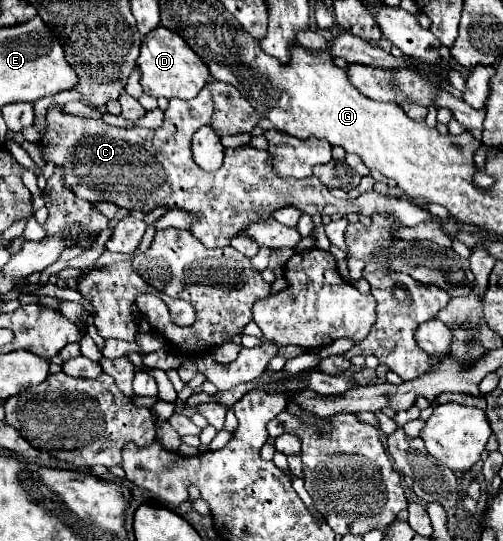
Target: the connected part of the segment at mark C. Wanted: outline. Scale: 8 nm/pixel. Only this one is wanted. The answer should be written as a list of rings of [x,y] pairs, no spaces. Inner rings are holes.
[[[203,87],[195,99],[171,99],[169,109],[165,111],[165,121],[155,131],[143,127],[119,129],[101,119],[65,115],[61,113],[61,107],[51,107],[47,111],[47,133],[41,141],[41,149],[45,161],[63,165],[65,185],[85,201],[109,201],[127,209],[155,209],[165,205],[197,213],[201,219],[189,231],[199,241],[205,241],[207,247],[223,247],[223,237],[231,239],[257,219],[271,217],[275,209],[289,205],[307,215],[385,215],[389,219],[397,219],[405,227],[415,227],[425,221],[447,221],[431,215],[411,199],[387,197],[373,189],[351,201],[333,197],[317,177],[285,181],[273,173],[273,155],[255,147],[225,149],[223,167],[219,171],[205,173],[193,161],[191,137],[200,127],[210,123],[213,111],[213,99],[207,87]]]

